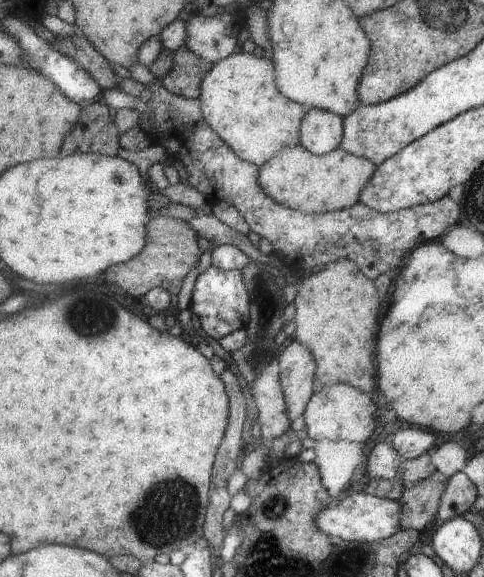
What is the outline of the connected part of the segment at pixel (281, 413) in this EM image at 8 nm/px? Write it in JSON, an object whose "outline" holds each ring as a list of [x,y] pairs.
{"outline":[[[277,360],[265,365],[261,375],[253,381],[250,392],[258,409],[261,441],[271,444],[276,437],[289,431],[292,425],[285,413],[285,399],[279,383]]]}

